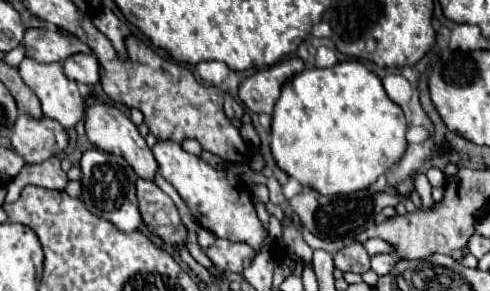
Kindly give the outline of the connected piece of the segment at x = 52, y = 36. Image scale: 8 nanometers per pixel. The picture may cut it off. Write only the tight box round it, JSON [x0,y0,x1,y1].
[23,28,93,62]

